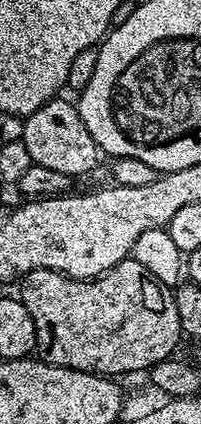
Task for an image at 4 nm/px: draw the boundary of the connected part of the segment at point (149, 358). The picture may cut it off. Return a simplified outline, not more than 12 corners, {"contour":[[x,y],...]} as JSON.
{"contour":[[128,259],[17,293],[37,353],[86,373],[150,371],[184,336],[174,292]]}

